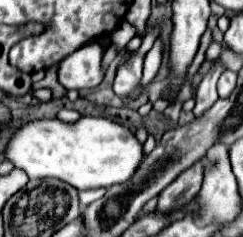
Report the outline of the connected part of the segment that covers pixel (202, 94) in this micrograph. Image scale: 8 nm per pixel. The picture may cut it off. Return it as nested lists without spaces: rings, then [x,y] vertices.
[[[216,64],[200,82],[200,86],[196,88],[196,94],[194,94],[194,100],[196,100],[196,106],[194,106],[194,116],[202,116],[206,110],[212,108],[212,104],[218,100],[218,94],[216,94],[216,82],[220,78],[220,74],[224,72],[224,68],[220,64]]]

